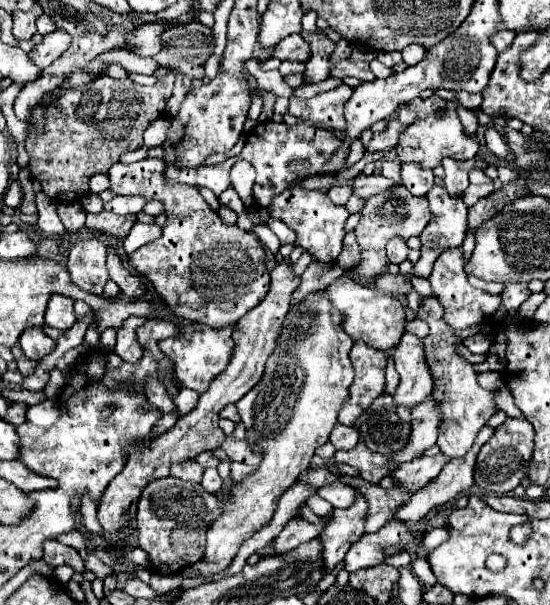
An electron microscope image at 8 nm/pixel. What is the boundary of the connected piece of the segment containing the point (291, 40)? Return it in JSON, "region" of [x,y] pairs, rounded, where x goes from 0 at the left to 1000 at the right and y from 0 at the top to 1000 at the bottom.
{"region":[[[525,58],[518,61],[507,78],[500,78],[496,94],[504,98],[525,98],[525,101],[558,101],[565,94],[562,74],[547,64],[547,58]]]}

